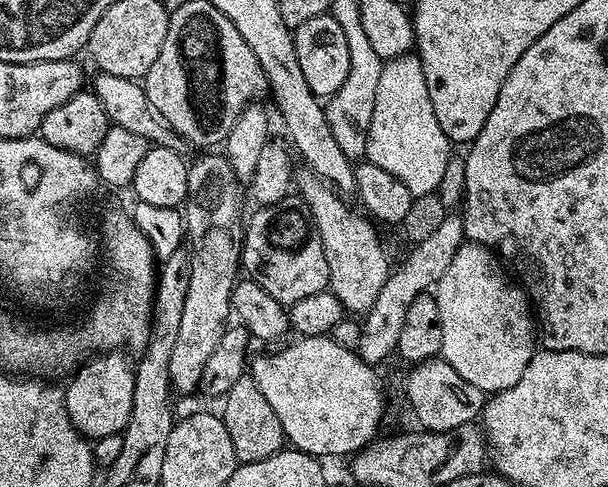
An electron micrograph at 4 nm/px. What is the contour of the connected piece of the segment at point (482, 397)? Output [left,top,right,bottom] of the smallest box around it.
[405,356,487,433]

